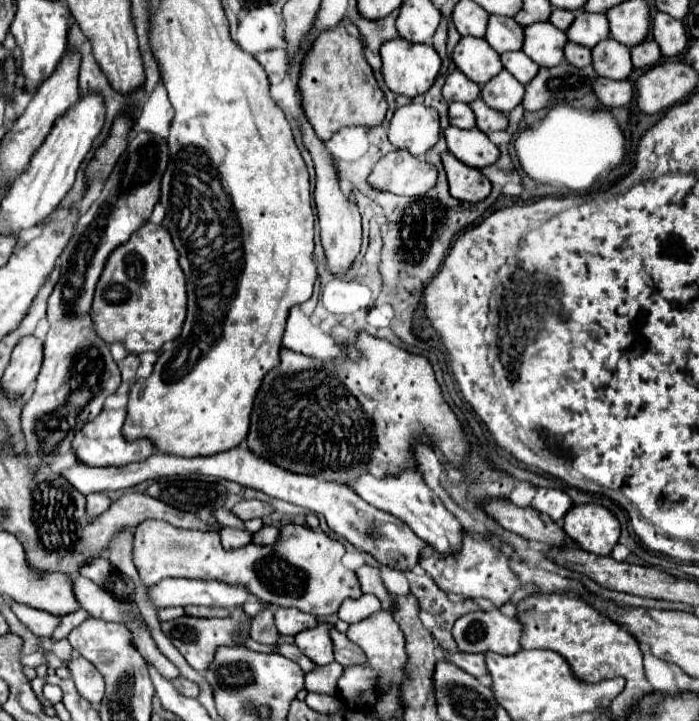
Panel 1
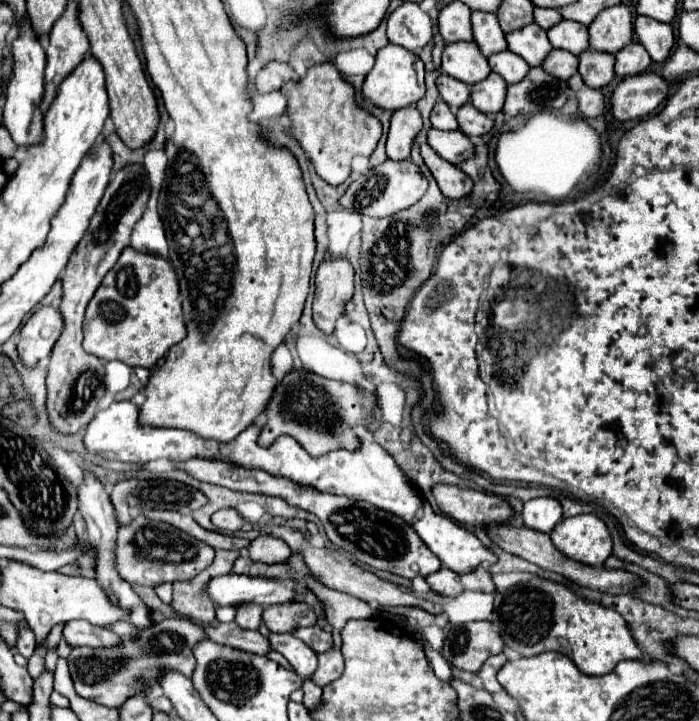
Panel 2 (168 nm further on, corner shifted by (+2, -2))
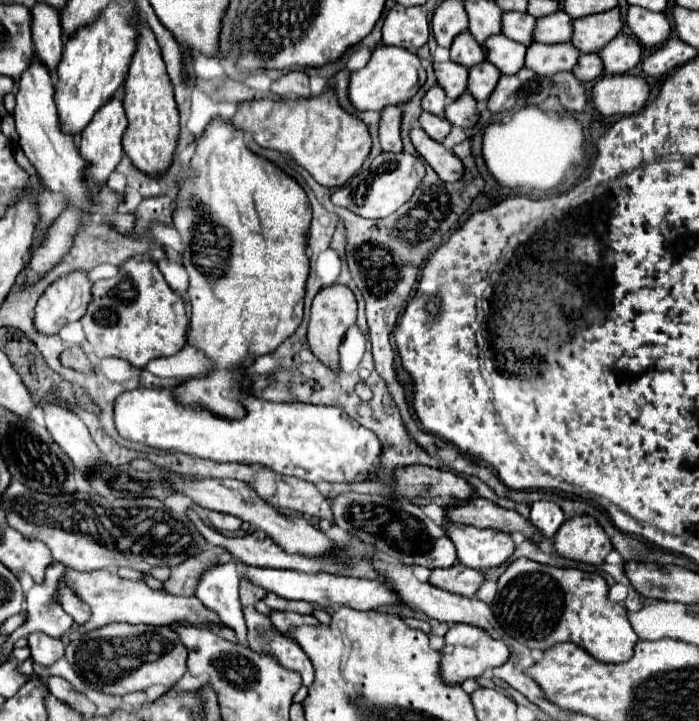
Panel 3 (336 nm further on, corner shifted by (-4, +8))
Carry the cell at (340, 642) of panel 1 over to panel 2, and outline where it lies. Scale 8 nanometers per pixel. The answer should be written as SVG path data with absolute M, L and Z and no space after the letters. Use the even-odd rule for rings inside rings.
M311 625L311 627L297 627L293 631L293 635L297 639L301 639L305 645L309 645L315 653L325 653L331 649L333 645L333 637L331 633L323 631L319 625Z

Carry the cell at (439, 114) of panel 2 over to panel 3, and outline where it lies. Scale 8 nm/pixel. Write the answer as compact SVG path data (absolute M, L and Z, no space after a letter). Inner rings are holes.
M439 85L431 87L423 97L423 109L433 115L443 115L445 107L447 107L447 97L445 97L443 89Z

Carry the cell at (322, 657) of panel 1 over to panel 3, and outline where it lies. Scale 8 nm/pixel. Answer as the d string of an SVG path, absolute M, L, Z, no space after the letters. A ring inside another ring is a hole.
M243 607L245 613L245 621L247 621L247 645L259 653L271 653L277 657L277 661L293 671L301 673L303 685L311 685L313 683L313 665L311 659L303 653L303 649L299 649L299 645L295 645L295 641L291 641L291 637L283 635L279 629L275 629L275 625L271 625L269 617L261 615L255 611L255 607Z

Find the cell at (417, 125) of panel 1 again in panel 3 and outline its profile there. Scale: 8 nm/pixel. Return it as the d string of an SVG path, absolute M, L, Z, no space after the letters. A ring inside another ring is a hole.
M387 107L381 111L381 125L379 125L379 141L383 151L401 153L403 141L401 141L401 107Z

